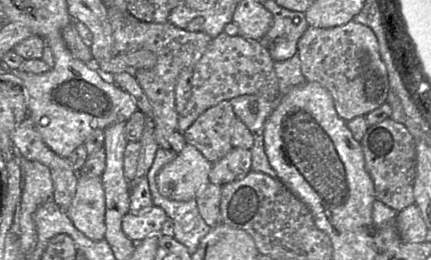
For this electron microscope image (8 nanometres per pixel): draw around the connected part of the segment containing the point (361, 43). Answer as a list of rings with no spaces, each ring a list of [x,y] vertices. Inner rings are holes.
[[[353,20],[333,28],[308,27],[298,40],[297,54],[305,80],[317,82],[330,92],[338,116],[345,121],[365,116],[386,102],[387,70],[369,27]]]

